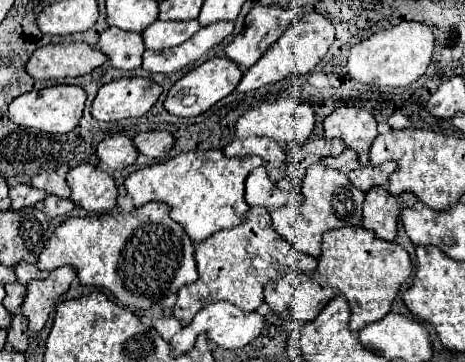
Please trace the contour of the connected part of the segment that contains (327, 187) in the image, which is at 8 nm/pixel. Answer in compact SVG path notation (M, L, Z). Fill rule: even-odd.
M314 163L308 167L306 177L302 181L302 193L304 193L304 203L298 207L280 207L272 213L272 225L274 231L288 239L298 251L318 257L320 255L320 243L322 235L332 229L342 229L342 227L352 227L362 223L362 203L364 203L364 193L356 189L346 175L340 171L334 171L330 167L324 167L322 163Z

